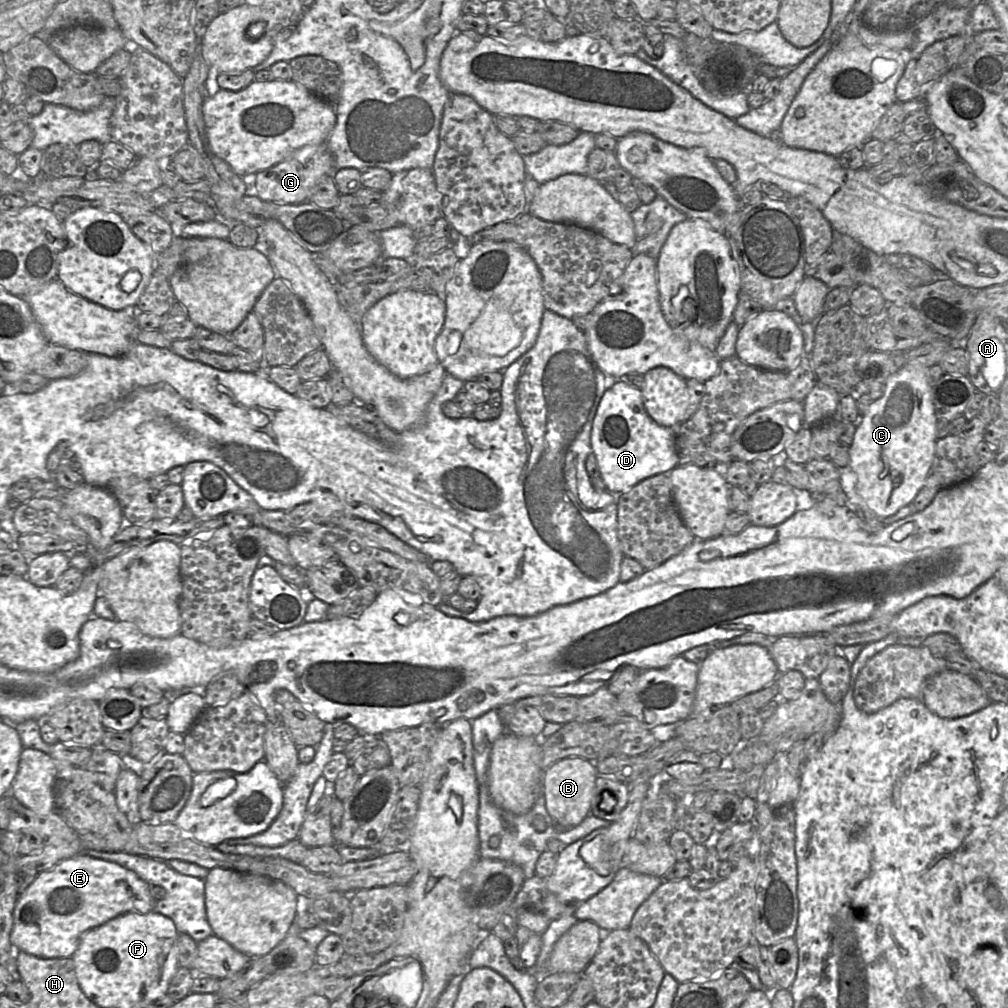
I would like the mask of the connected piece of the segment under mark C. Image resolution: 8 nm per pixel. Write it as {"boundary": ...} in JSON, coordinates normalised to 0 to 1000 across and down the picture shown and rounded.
{"boundary":[[[898,362],[878,378],[876,393],[865,398],[853,413],[845,440],[841,444],[842,464],[849,471],[849,488],[871,514],[888,510],[905,499],[924,469],[929,439],[929,414],[924,396],[924,382],[920,378],[922,364]]]}

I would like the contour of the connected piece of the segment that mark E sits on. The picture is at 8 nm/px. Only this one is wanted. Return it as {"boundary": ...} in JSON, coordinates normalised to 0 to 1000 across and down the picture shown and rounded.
{"boundary":[[[88,848],[64,852],[52,862],[38,867],[31,878],[19,887],[13,905],[11,936],[15,942],[40,950],[70,949],[86,924],[128,905],[144,907],[152,904],[155,894],[150,888],[149,880],[134,865],[110,854]]]}

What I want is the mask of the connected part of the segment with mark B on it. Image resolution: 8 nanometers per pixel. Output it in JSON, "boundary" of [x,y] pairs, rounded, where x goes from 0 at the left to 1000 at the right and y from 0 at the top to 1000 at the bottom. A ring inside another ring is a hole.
{"boundary":[[[576,751],[557,753],[540,764],[538,769],[538,786],[545,809],[561,822],[574,818],[585,807],[585,799],[594,770],[589,759]]]}

